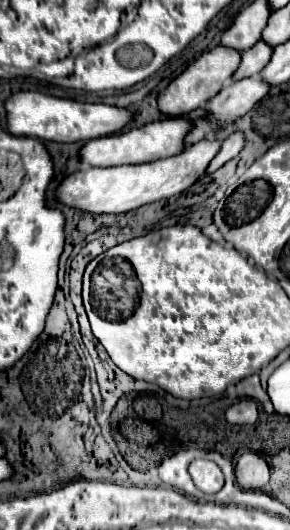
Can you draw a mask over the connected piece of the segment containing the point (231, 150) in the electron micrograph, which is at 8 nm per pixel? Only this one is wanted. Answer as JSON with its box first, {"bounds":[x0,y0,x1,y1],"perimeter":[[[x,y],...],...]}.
{"bounds":[208,132,246,172],"perimeter":[[[232,132],[232,134],[224,140],[218,156],[210,162],[208,172],[214,172],[214,170],[218,170],[222,164],[226,164],[228,160],[236,158],[236,156],[240,154],[240,150],[244,148],[244,144],[246,144],[246,136],[244,136],[242,132]]]}

